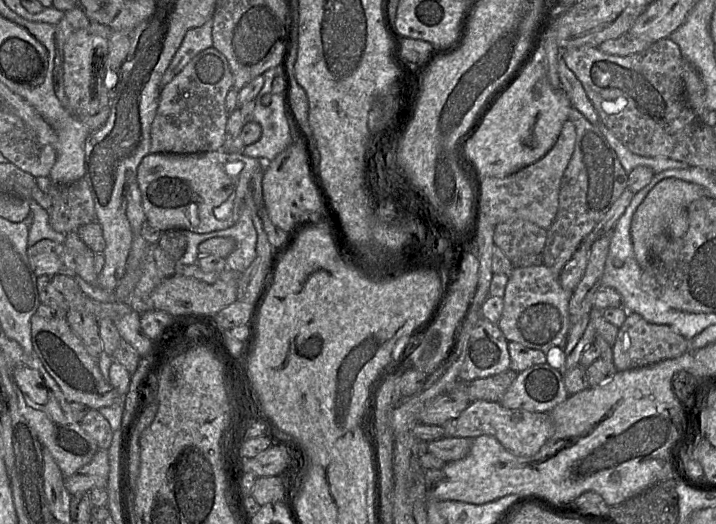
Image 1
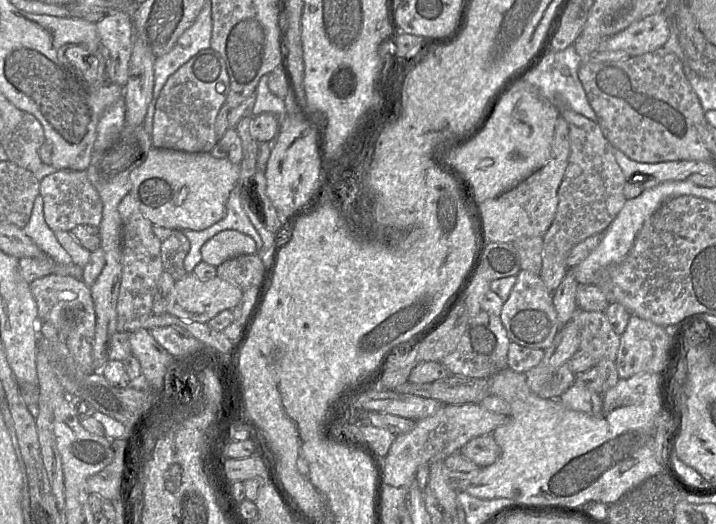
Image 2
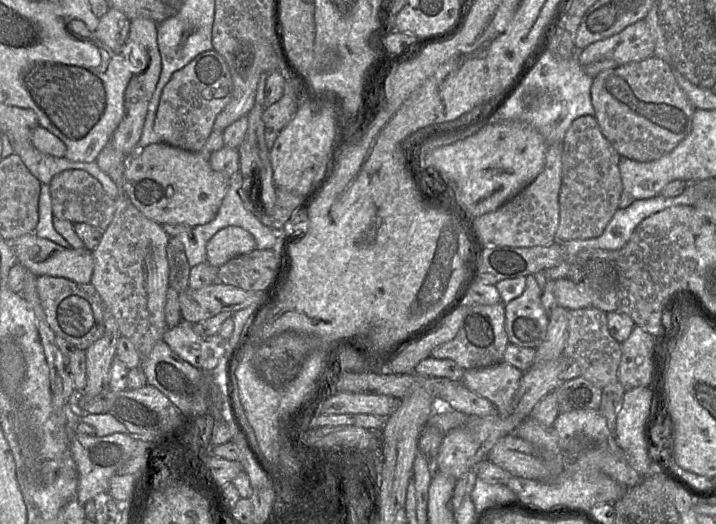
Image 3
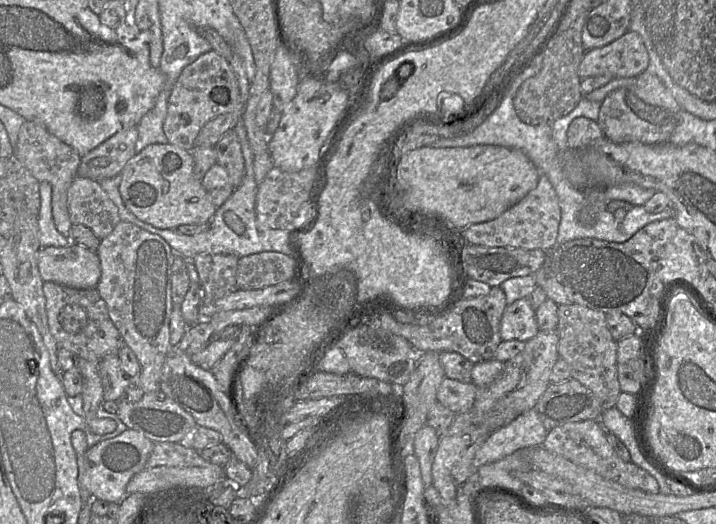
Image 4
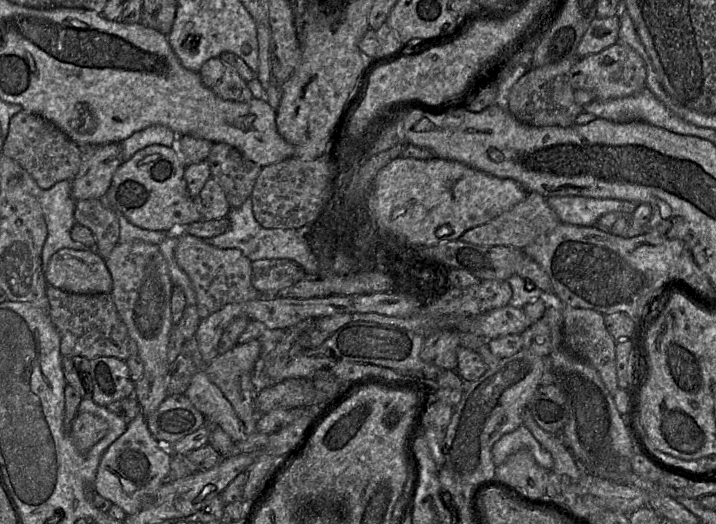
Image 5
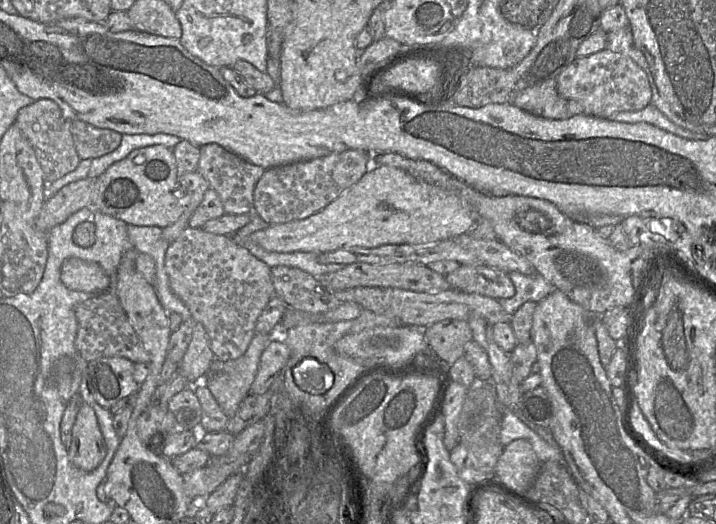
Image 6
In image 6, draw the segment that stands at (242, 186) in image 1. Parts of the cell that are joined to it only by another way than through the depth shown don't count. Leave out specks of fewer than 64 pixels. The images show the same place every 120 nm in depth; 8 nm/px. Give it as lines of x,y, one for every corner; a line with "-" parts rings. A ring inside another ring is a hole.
160,144
147,146
133,150
127,157
112,164
97,178
92,208
130,225
155,226
162,229
175,223
184,212
184,202
172,149

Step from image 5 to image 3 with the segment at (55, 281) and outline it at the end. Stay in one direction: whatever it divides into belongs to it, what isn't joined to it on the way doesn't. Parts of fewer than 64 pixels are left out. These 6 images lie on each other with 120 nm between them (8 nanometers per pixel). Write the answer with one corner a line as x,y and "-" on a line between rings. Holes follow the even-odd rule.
34,233
26,234
7,242
13,249
17,262
31,271
36,277
44,275
62,277
79,284
91,282
94,260
92,253
85,247
64,249
50,240
38,237

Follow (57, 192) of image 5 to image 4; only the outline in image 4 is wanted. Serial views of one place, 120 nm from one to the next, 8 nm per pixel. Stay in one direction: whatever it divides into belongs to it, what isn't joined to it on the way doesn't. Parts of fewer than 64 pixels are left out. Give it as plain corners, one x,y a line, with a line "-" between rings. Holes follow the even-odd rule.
39,182
39,193
40,193
40,211
38,219
38,233
40,247
46,248
49,246
54,247
69,247
73,241
69,241
63,236
56,228
53,216
52,216
52,186
48,182

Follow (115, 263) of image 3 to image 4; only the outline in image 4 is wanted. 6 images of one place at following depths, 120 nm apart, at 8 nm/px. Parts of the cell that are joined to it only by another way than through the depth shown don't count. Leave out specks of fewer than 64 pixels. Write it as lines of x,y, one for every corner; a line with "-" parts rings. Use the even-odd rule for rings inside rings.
120,221
96,251
101,268
96,290
106,302
110,319
136,355
140,372
135,379
144,393
159,390
162,368
171,351
170,318
173,309
171,276
174,251
160,236

